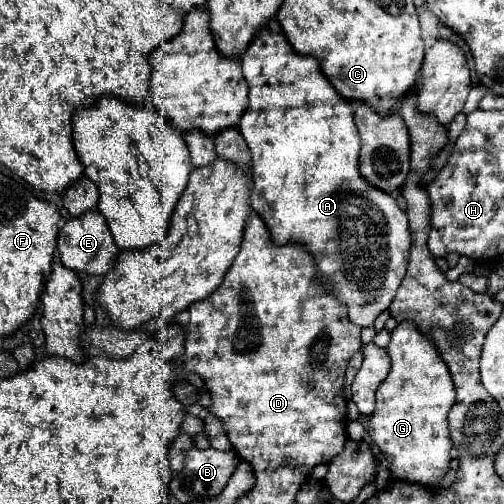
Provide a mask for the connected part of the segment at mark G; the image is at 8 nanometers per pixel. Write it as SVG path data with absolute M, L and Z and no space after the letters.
M410 320L398 322L386 350L392 358L392 370L376 390L376 410L368 422L368 432L374 444L390 456L390 470L396 478L438 488L438 482L452 460L446 416L456 400L454 382L446 362L438 356L438 348L434 348L430 334L424 334Z

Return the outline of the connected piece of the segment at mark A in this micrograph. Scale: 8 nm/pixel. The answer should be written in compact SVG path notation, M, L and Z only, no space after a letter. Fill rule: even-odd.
M266 28L258 30L256 38L250 42L250 46L246 48L246 52L242 54L242 74L248 82L250 94L248 94L248 110L242 116L238 128L252 152L252 196L250 196L250 206L264 218L270 236L276 244L286 244L286 242L300 242L306 244L308 250L312 252L316 264L318 264L318 274L332 286L332 294L338 296L346 306L348 306L348 316L354 324L358 326L372 326L376 316L386 310L406 274L406 264L408 264L408 250L410 250L410 230L408 230L408 218L406 212L398 208L396 200L392 198L392 194L388 192L378 192L378 188L370 188L370 184L366 184L366 180L362 180L362 174L358 172L358 152L360 152L360 140L358 140L358 130L354 124L354 108L352 102L342 98L334 86L328 82L328 78L324 76L324 72L320 70L318 60L310 58L310 56L298 56L298 52L294 52L294 48L290 48L288 40L284 38L284 34L280 32L270 32Z

